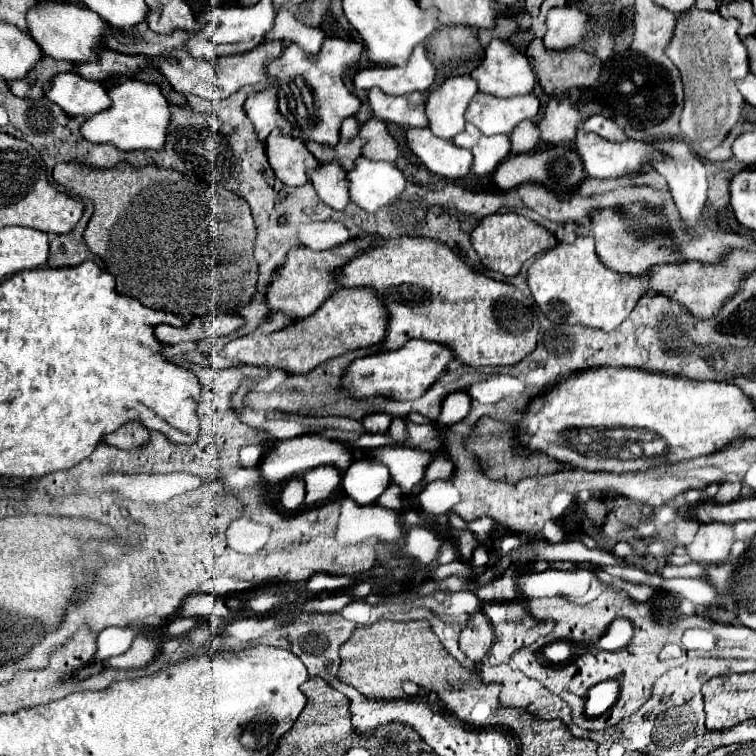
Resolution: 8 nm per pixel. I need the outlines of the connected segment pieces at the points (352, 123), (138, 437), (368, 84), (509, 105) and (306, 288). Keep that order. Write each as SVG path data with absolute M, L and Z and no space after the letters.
M346 118L340 128L338 146L328 148L328 146L320 146L314 142L308 142L306 146L320 162L334 162L336 160L346 172L350 172L350 168L354 168L356 160L362 156L364 142L360 140L358 132L360 132L360 124L356 122L356 118Z
M130 420L126 424L122 424L118 430L110 432L104 436L106 444L114 444L118 448L138 448L146 444L150 436L150 430L140 422L140 420Z
M416 46L406 68L376 66L360 70L354 76L354 86L370 90L378 86L388 96L406 96L410 92L426 92L434 82L436 70L430 64L424 46Z
M478 92L466 110L466 122L474 124L482 134L510 134L528 118L536 118L540 112L540 100L536 94L498 98Z
M348 240L330 250L308 250L304 246L296 246L288 252L288 260L282 268L278 268L274 280L266 292L266 304L270 312L282 312L292 320L300 320L310 316L334 290L334 270L352 260L356 254L370 246L368 240Z

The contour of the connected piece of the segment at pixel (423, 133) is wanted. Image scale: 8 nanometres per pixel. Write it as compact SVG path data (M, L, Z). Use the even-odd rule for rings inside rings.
M406 128L404 132L408 148L424 162L432 174L448 182L464 180L470 176L470 164L474 162L474 156L468 150L458 148L454 142L436 138L430 128Z

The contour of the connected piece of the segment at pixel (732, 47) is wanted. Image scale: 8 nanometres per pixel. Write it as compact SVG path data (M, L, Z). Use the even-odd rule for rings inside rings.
M692 8L682 12L676 22L672 42L666 50L668 58L678 66L684 82L684 112L680 120L682 138L694 142L700 150L712 150L724 142L732 126L740 120L746 106L736 82L750 74L748 52L738 36L740 22L736 18L722 18L720 14Z

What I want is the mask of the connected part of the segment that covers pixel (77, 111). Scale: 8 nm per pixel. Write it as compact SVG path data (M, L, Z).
M76 72L54 76L54 82L46 88L46 96L70 116L84 118L102 112L112 104L108 90L102 82L86 80Z

